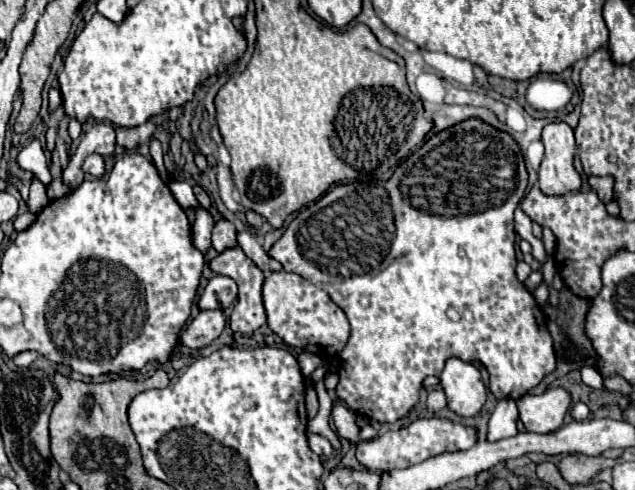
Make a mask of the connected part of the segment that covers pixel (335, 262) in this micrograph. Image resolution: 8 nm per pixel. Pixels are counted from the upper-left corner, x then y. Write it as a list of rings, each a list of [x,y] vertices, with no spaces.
[[[470,117],[466,121],[460,121],[448,129],[432,135],[430,139],[426,139],[426,143],[416,153],[408,155],[406,163],[402,163],[402,169],[396,169],[394,175],[384,183],[384,185],[388,185],[388,191],[382,187],[382,183],[384,181],[378,181],[378,183],[354,181],[354,183],[344,183],[344,185],[332,187],[330,193],[326,193],[312,205],[304,207],[298,213],[298,217],[288,225],[284,235],[268,251],[268,255],[272,259],[280,261],[286,271],[298,273],[304,279],[308,279],[314,285],[328,291],[332,301],[346,313],[346,317],[350,321],[350,339],[348,339],[344,351],[340,353],[340,367],[338,367],[340,383],[336,387],[338,397],[356,415],[364,415],[372,423],[376,423],[376,421],[378,423],[394,423],[396,419],[404,417],[416,405],[418,391],[422,387],[422,379],[428,375],[440,375],[444,361],[448,357],[458,357],[462,361],[480,361],[482,365],[486,365],[486,369],[490,373],[490,391],[496,395],[496,399],[520,399],[522,395],[526,395],[530,389],[534,389],[546,375],[550,375],[556,369],[556,353],[554,353],[552,337],[546,327],[546,317],[544,317],[542,309],[536,305],[532,293],[516,277],[514,211],[520,205],[520,201],[526,193],[526,187],[528,187],[528,171],[526,171],[526,163],[524,163],[520,145],[516,143],[516,139],[510,133],[500,131],[478,117]]]

